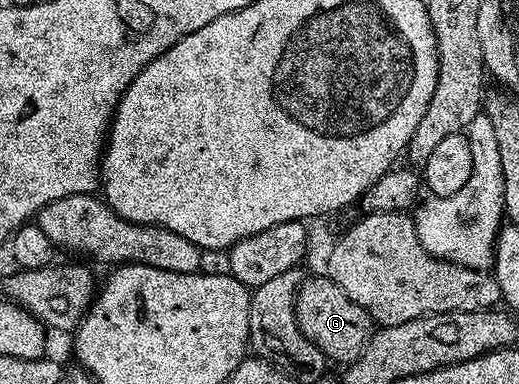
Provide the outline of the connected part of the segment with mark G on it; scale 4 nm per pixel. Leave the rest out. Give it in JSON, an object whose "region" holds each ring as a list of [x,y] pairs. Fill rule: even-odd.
{"region":[[[326,274],[319,276],[308,275],[303,285],[299,287],[299,294],[295,298],[295,317],[300,330],[319,347],[328,361],[339,363],[339,366],[352,364],[371,339],[373,321],[371,316],[337,282],[333,282]]]}

